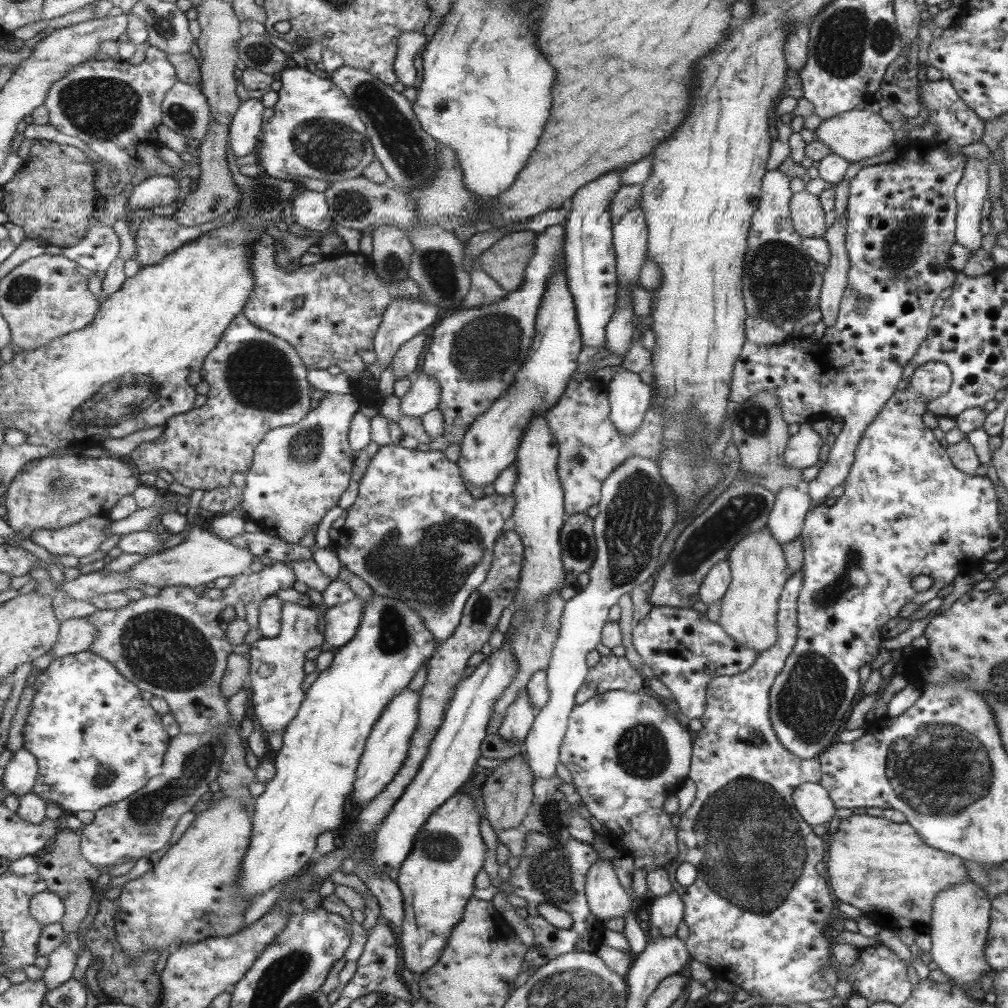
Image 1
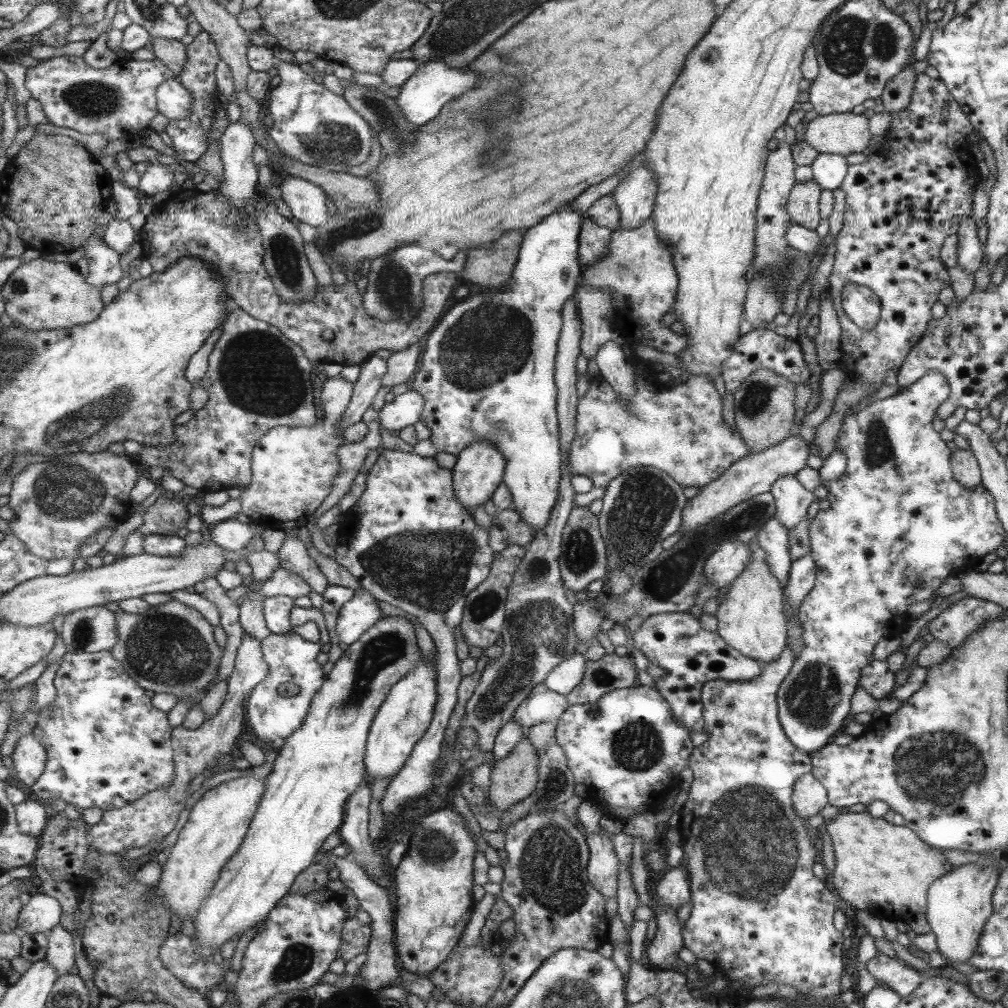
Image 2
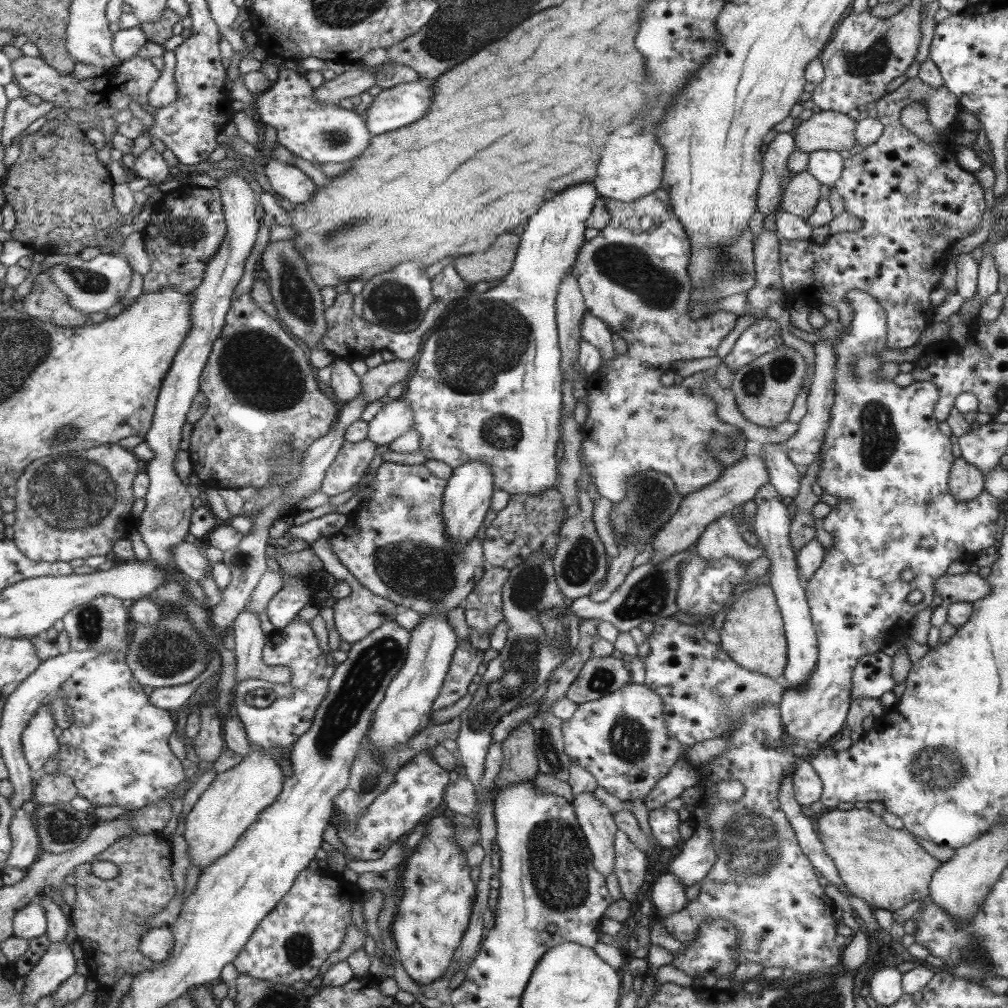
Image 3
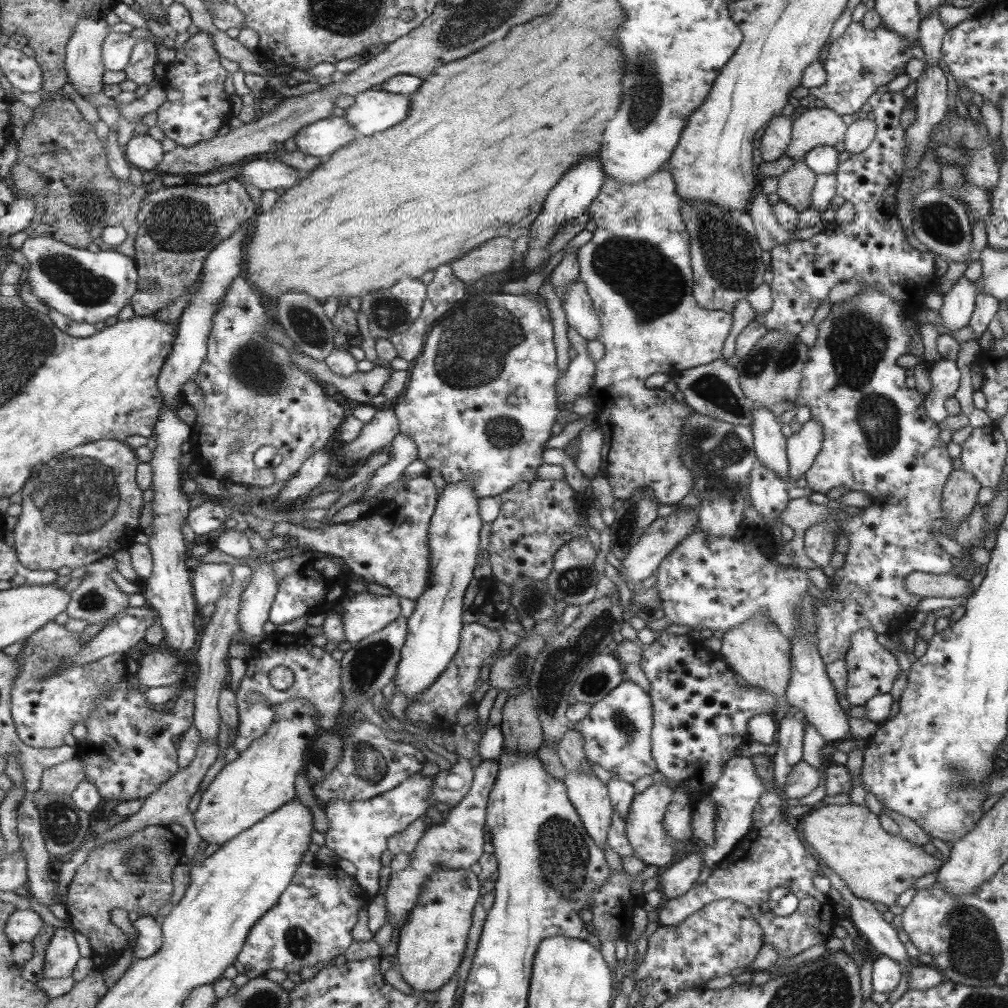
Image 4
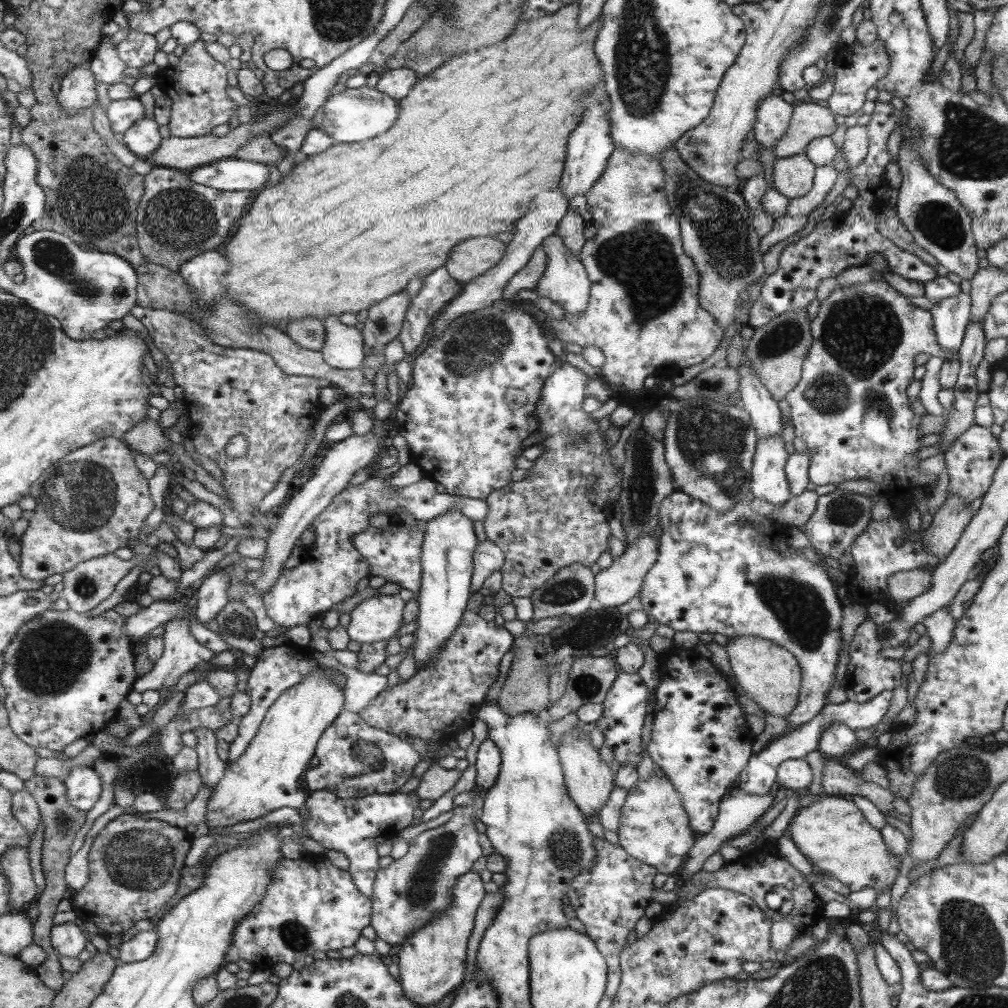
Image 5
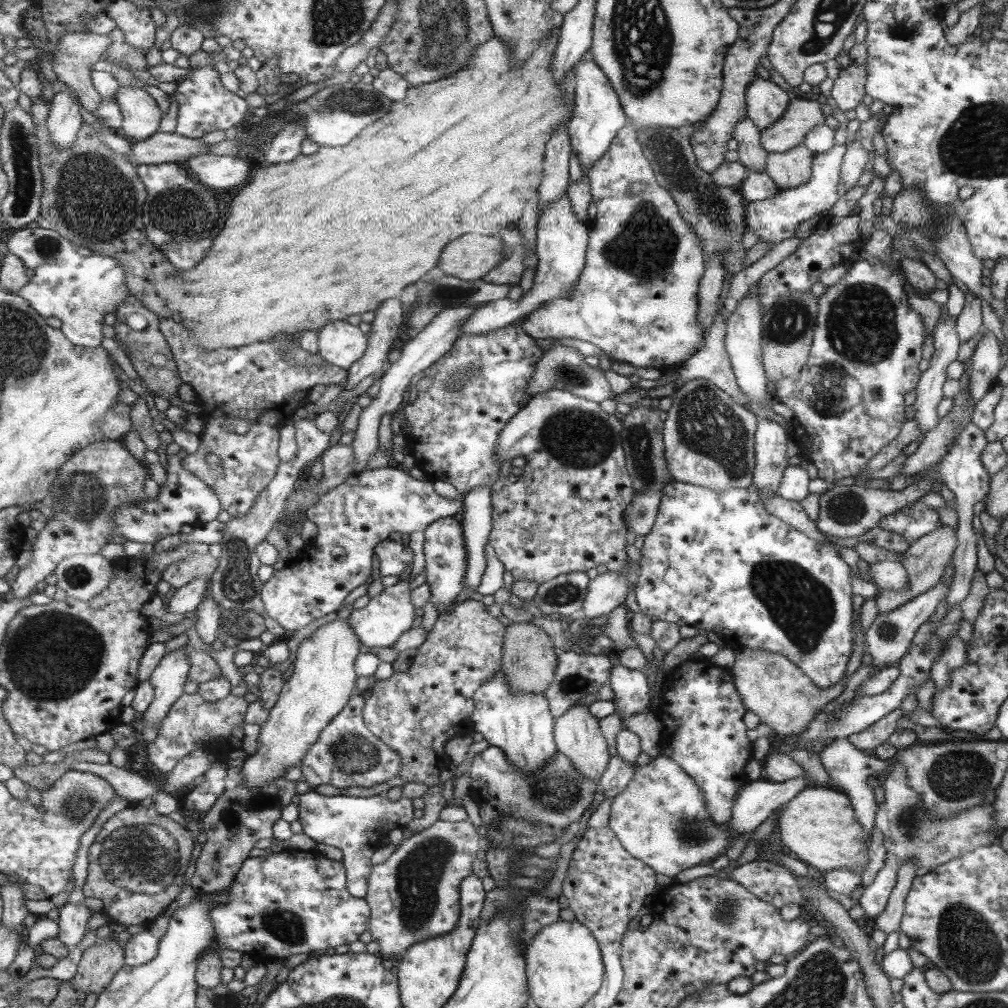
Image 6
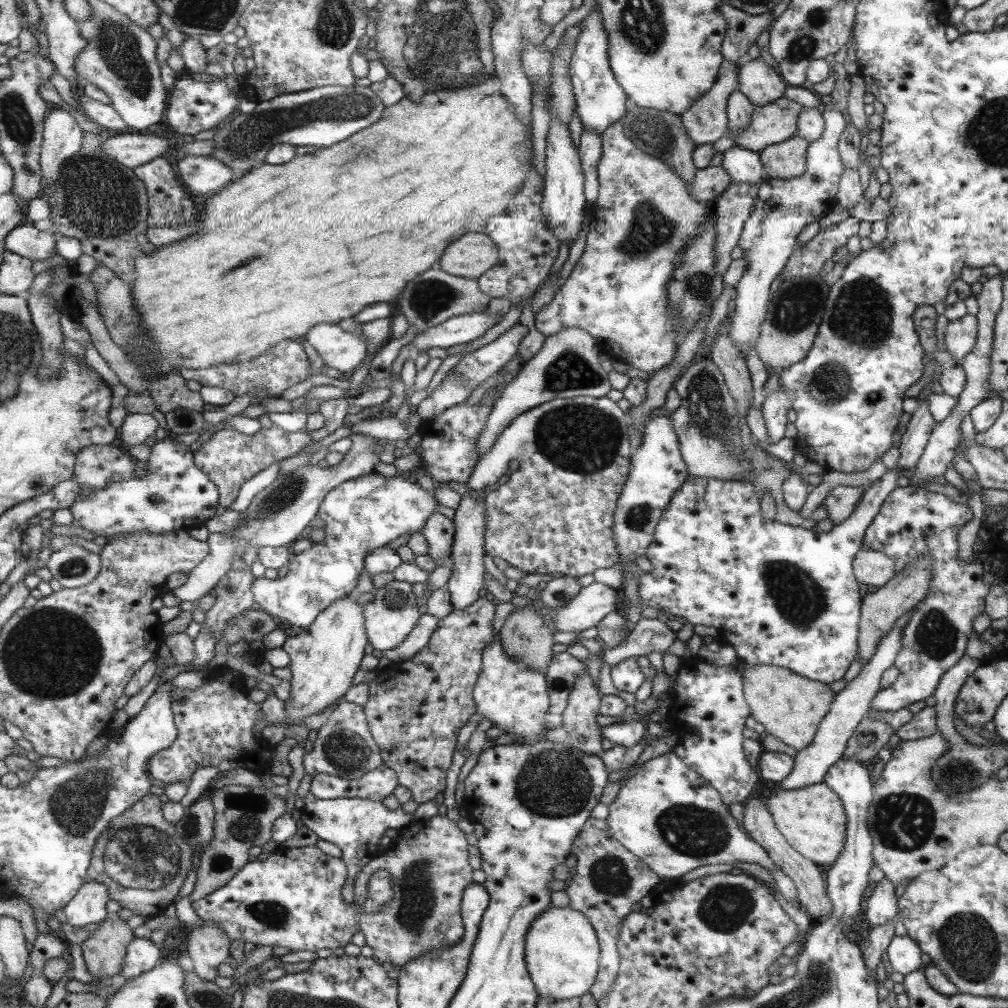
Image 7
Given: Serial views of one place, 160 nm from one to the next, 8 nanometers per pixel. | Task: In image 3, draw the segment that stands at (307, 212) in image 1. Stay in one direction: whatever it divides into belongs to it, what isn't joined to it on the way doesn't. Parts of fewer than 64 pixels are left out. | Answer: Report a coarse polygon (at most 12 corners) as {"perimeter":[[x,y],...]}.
{"perimeter":[[270,160],[264,173],[275,195],[305,205],[315,184],[296,166]]}

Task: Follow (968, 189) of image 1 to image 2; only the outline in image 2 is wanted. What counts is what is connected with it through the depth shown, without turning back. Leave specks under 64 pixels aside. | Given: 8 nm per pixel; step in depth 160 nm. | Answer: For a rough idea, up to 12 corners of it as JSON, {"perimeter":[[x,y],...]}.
{"perimeter":[[971,213],[959,218],[957,266],[973,273],[984,248]]}

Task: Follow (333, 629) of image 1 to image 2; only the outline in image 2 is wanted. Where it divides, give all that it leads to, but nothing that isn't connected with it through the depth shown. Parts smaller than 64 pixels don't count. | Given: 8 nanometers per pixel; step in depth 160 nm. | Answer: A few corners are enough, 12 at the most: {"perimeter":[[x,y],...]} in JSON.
{"perimeter":[[362,589],[338,610],[337,641],[355,643],[381,615]]}

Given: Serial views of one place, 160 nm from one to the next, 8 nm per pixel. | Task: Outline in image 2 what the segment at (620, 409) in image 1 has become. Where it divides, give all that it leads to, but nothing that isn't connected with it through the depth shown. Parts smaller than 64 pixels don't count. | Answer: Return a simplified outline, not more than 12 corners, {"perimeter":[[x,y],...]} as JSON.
{"perimeter":[[606,342],[594,369],[620,398],[635,392],[635,368],[620,345]]}

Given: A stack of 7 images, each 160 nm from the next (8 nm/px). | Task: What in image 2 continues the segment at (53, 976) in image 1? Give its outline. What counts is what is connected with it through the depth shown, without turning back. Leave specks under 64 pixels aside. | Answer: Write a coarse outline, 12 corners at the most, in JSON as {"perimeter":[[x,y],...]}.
{"perimeter":[[59,924],[47,934],[46,959],[65,976],[75,966],[75,942]]}

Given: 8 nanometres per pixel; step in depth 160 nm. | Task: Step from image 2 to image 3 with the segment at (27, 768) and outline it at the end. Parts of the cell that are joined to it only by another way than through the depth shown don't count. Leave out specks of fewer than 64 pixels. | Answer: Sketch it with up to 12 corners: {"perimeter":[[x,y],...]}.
{"perimeter":[[43,705],[22,738],[38,775],[60,751],[55,720]]}

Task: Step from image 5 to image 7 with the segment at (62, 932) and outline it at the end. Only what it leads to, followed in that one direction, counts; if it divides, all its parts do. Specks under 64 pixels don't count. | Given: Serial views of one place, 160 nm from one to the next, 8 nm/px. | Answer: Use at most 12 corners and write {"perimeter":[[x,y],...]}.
{"perimeter":[[84,883],[64,908],[71,927],[108,920],[107,884]]}

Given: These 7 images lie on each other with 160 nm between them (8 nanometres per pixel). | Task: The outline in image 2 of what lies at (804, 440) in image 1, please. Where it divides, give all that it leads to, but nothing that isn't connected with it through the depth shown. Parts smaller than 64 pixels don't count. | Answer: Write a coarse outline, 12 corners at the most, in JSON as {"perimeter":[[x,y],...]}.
{"perimeter":[[790,435],[736,460],[687,500],[683,533],[806,467]]}

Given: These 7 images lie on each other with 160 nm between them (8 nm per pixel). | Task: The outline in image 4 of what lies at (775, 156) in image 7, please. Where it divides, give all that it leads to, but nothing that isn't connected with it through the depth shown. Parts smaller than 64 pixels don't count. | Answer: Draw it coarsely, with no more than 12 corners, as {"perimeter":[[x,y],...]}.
{"perimeter":[[803,160],[778,178],[775,194],[797,212],[812,205],[816,174]]}

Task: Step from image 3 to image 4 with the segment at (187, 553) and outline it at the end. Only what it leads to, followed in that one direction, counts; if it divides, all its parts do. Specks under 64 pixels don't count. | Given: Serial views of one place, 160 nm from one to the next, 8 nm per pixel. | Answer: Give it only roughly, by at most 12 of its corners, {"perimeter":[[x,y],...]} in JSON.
{"perimeter":[[228,563],[193,570],[199,606],[216,604],[234,580]]}

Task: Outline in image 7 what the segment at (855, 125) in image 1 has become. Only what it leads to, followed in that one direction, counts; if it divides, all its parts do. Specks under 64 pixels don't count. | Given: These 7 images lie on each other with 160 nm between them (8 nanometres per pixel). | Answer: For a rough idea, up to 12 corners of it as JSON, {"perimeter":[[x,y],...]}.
{"perimeter":[[797,101],[754,106],[750,124],[727,132],[739,148],[759,153],[796,134]]}

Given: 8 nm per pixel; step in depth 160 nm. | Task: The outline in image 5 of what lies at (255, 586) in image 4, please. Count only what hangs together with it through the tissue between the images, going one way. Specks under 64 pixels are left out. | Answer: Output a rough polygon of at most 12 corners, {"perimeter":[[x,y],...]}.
{"perimeter":[[373,431],[330,444],[285,504],[267,538],[262,576],[271,592],[297,538],[376,458]]}

